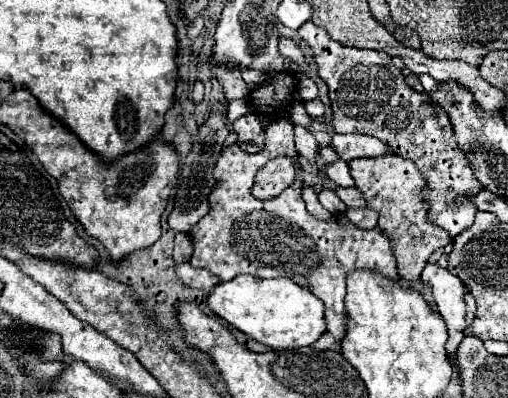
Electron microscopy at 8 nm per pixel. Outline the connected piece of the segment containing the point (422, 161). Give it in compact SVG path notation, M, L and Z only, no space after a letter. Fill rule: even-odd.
M311 21L299 27L299 37L303 37L313 47L319 75L329 85L335 131L359 131L363 135L377 137L387 143L397 155L411 159L427 179L423 197L429 205L429 221L439 225L453 237L469 229L477 209L473 205L455 205L455 197L459 193L473 195L481 189L481 185L473 177L465 151L461 151L461 147L457 145L447 113L431 101L429 93L413 91L405 83L401 69L393 67L393 61L387 53L343 47L333 41L325 29L313 25Z

